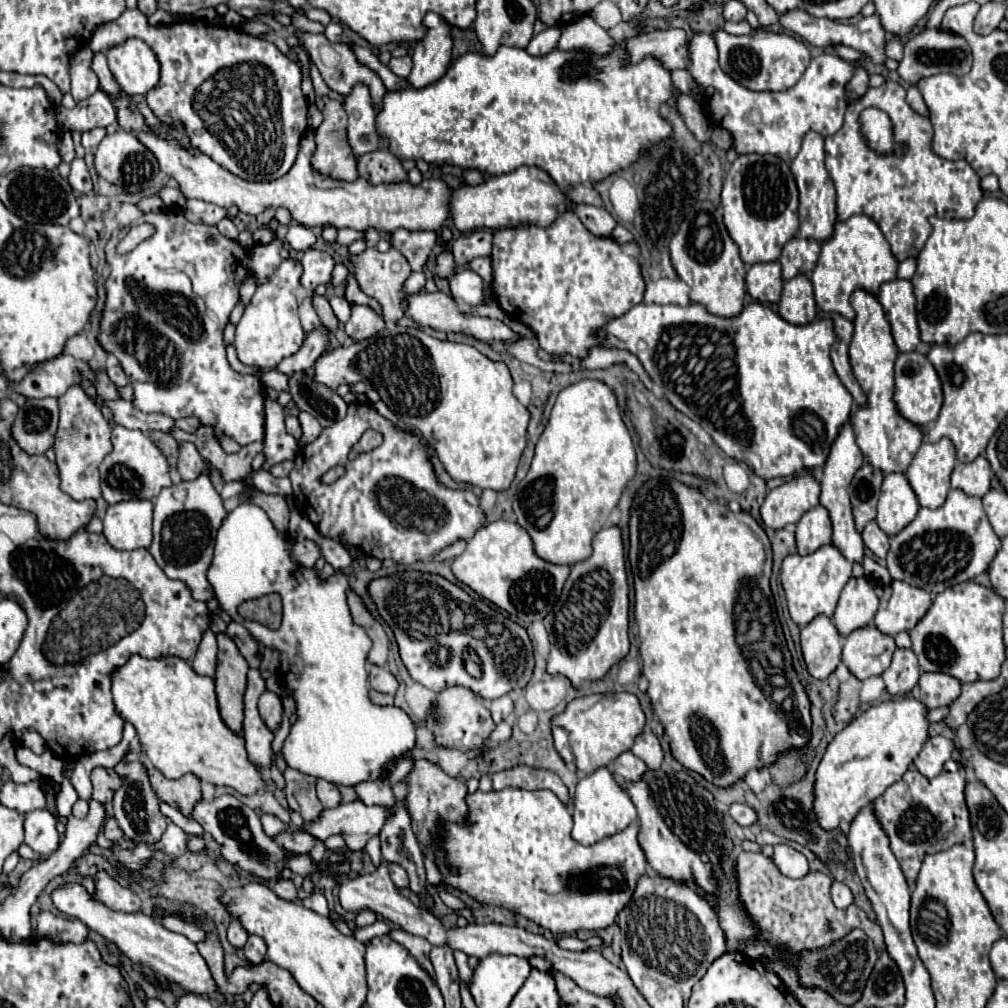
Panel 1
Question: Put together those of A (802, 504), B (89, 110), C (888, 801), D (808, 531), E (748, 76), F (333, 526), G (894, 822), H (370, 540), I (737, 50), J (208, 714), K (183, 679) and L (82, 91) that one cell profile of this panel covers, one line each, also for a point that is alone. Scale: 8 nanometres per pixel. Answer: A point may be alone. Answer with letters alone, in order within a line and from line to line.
A
B
C G
D
E I
F H
J K
L

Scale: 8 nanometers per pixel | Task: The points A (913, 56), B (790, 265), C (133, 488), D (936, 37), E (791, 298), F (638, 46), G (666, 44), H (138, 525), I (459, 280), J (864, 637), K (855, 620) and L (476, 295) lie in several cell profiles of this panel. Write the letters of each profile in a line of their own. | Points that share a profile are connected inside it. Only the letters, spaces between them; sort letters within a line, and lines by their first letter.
A D
B
C
E
F G
H
I L
J
K

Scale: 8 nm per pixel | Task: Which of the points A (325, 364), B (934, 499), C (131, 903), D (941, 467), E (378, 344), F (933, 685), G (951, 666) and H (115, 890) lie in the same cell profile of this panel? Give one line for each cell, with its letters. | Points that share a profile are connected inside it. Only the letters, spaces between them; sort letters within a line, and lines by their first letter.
A E
B D
C H
F
G

